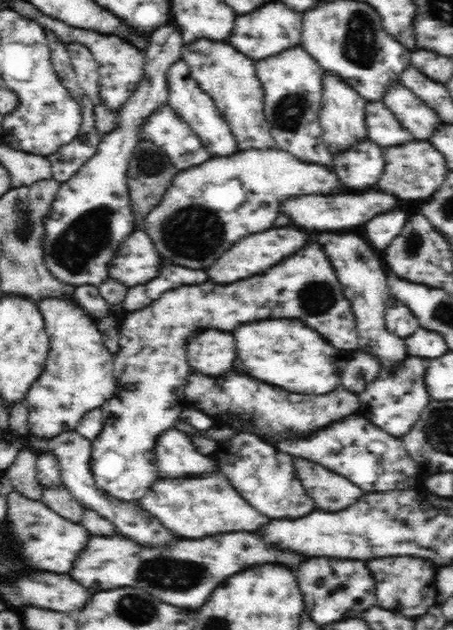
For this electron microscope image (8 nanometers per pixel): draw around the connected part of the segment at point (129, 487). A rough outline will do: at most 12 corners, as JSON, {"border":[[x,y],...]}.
{"border":[[318,244],[262,276],[164,292],[120,319],[92,473],[139,502],[188,405],[189,342],[302,320],[358,348]]}

